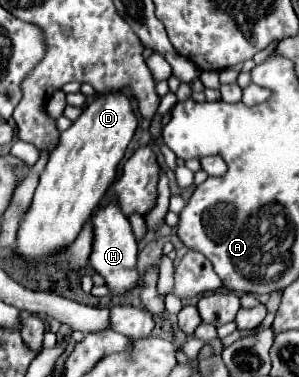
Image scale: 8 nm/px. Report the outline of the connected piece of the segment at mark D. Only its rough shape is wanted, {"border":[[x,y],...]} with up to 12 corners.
{"border":[[105,92],[51,150],[17,232],[27,262],[77,238],[137,112]]}

